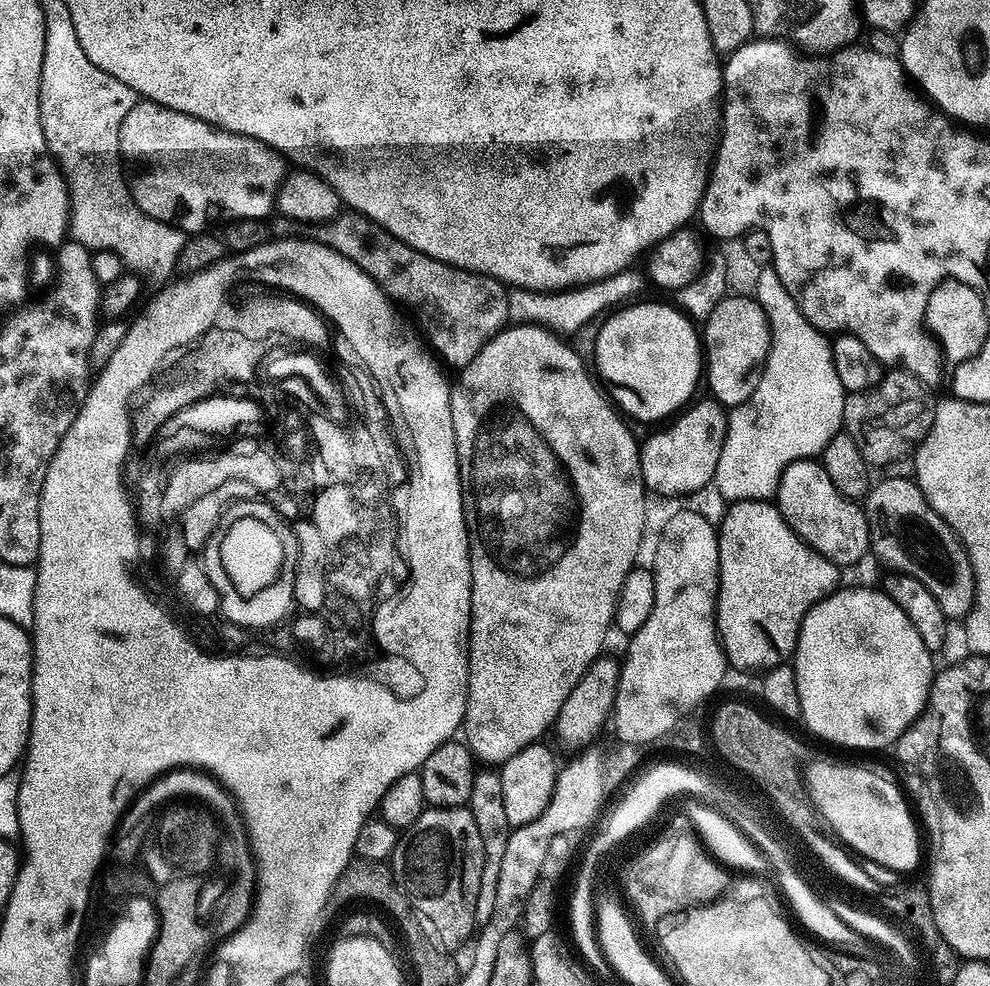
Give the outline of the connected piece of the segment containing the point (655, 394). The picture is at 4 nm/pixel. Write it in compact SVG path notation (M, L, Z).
M638 302L605 319L598 334L594 368L596 364L595 371L598 376L600 371L599 379L605 385L613 384L611 399L625 417L667 421L697 395L696 383L702 380L702 336L679 307L634 303Z

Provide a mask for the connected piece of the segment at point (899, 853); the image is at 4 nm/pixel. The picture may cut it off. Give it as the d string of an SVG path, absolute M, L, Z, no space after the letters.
M824 760L818 761L808 772L806 770L806 778L807 774L808 786L816 802L815 811L820 811L821 818L836 830L841 836L839 839L857 857L873 860L901 874L919 866L920 832L894 781L856 764L827 764Z

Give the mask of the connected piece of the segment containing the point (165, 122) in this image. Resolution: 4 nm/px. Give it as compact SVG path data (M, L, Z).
M141 99L130 110L130 114L126 114L126 118L122 118L122 130L120 131L120 155L132 160L141 160L142 163L148 164L148 168L144 168L135 177L130 180L132 197L134 202L142 211L150 218L154 218L163 224L171 224L173 228L180 229L185 234L200 234L205 231L207 224L216 224L219 220L223 222L231 222L233 220L263 220L273 211L276 195L280 190L280 184L283 183L286 175L286 161L279 152L274 151L270 146L266 146L261 140L255 140L249 136L236 136L232 132L224 132L220 128L215 128L213 124L202 122L198 118L194 118L190 114L182 114L178 110L170 110L161 104L155 104L153 100Z

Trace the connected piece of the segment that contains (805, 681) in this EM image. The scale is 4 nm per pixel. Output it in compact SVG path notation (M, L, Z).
M841 587L815 604L800 627L794 653L800 720L814 735L844 748L895 745L924 711L934 679L932 660L934 653L926 650L910 618L884 591Z

